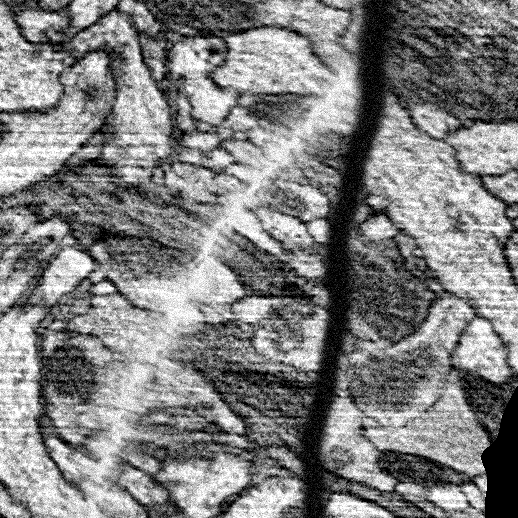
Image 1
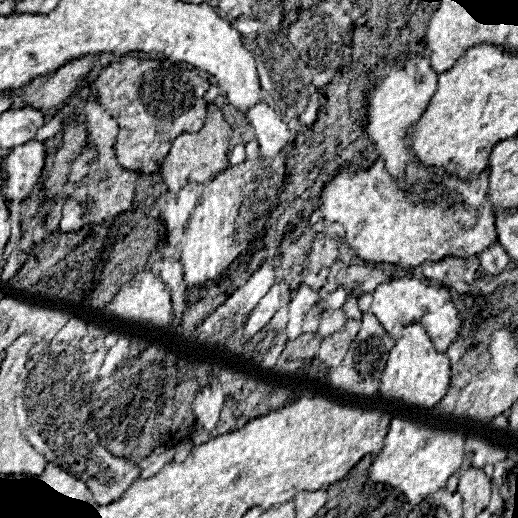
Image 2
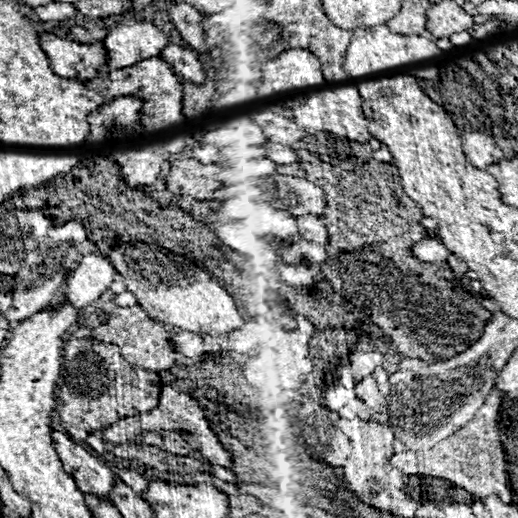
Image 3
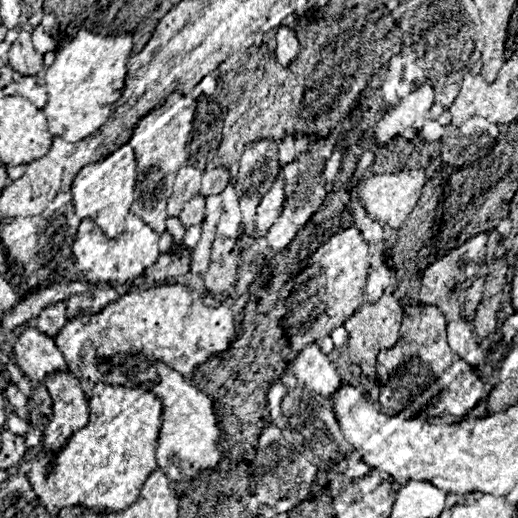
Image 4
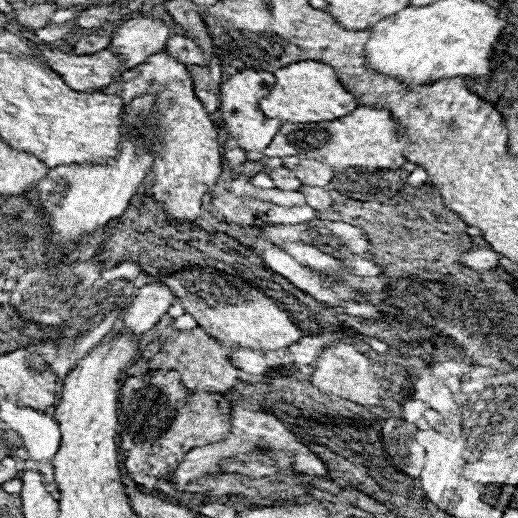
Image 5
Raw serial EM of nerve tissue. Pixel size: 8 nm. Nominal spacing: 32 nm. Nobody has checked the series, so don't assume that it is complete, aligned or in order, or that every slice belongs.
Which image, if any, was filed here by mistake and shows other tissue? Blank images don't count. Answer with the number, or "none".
none

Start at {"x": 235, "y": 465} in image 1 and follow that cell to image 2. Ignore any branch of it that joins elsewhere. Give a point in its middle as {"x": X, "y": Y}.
{"x": 23, "y": 166}

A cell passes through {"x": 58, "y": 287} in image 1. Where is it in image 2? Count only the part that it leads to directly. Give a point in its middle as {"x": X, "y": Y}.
{"x": 272, "y": 135}

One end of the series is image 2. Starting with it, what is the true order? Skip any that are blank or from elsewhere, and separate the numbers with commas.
2, 4, 5, 3, 1

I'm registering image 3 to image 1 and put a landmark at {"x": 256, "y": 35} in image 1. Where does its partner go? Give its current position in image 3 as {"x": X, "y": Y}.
{"x": 286, "y": 59}

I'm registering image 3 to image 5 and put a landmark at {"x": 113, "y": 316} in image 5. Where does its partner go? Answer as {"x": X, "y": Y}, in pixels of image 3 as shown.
{"x": 60, "y": 279}

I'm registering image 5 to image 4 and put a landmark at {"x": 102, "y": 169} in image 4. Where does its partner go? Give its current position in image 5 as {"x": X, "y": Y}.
{"x": 327, "y": 88}

